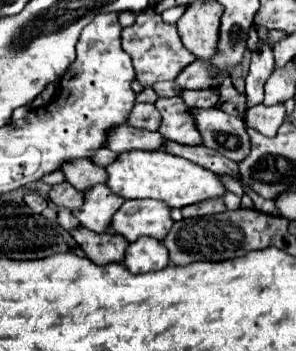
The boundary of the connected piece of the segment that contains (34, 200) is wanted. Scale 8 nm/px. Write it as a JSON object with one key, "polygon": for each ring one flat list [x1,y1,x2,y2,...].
{"polygon":[[28,193,28,195,24,197,24,203,26,203,34,213,42,213,42,211,48,207,48,199,44,199,44,197,36,195,36,193]]}

